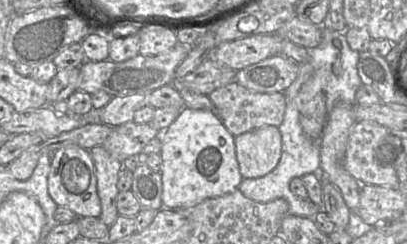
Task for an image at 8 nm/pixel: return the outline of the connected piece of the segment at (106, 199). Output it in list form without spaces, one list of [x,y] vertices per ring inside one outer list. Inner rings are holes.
[[[103,146],[90,150],[97,179],[97,193],[101,203],[100,220],[110,227],[119,215],[116,207],[118,173],[122,162],[109,154]]]

